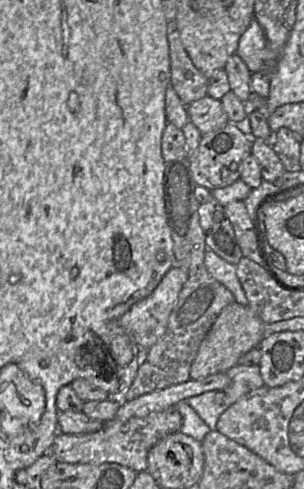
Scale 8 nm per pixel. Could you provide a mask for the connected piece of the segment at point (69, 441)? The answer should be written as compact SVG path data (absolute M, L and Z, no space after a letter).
M175 406L152 412L143 417L133 417L126 422L113 422L103 429L86 434L59 433L49 451L57 462L75 464L117 463L137 473L146 471L150 449L166 436L180 432L182 416Z

